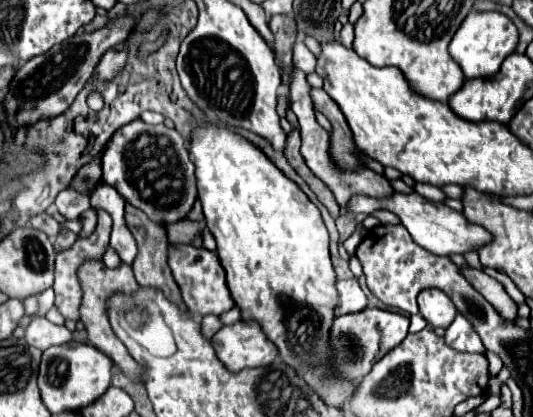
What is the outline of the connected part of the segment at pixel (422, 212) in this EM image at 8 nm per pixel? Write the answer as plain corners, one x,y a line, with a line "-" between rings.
394,192
394,196
382,198
382,200
380,198
370,198
370,196
354,196
348,204
348,212
354,212
354,214
358,214
358,212
372,214
374,210
390,210
390,212
398,214
402,224
408,228
412,240
420,248
424,248
424,250
428,250
436,256
464,254
464,252
470,252
470,250
480,250
480,246
492,242
492,234
484,232
482,226
468,222
462,212
456,212
442,202
426,200
424,196
420,196
416,192
412,192
412,194

